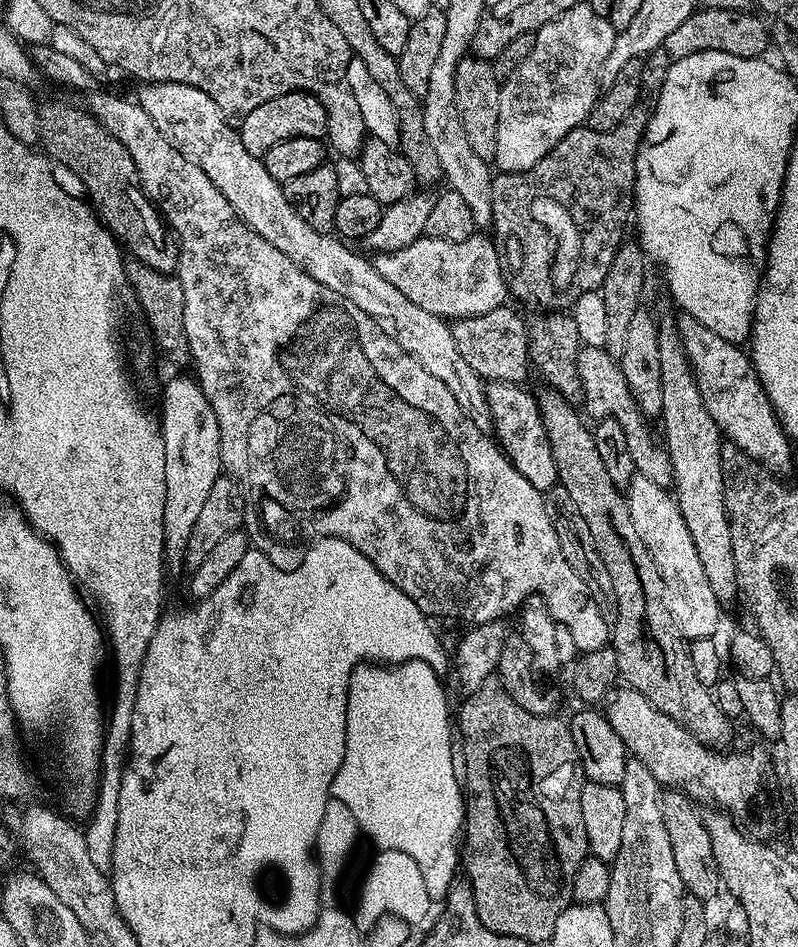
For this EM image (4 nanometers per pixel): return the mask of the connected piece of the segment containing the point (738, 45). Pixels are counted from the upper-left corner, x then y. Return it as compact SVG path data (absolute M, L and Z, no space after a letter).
M700 8L693 12L678 30L673 30L664 41L662 46L658 46L649 52L643 61L644 73L642 82L643 91L655 94L660 91L662 82L674 66L674 62L682 62L690 54L699 52L725 52L734 54L738 58L760 58L765 55L764 51L768 48L768 32L764 29L764 24L759 20L759 15L752 16L751 11L735 12L734 10L714 10L713 8Z

